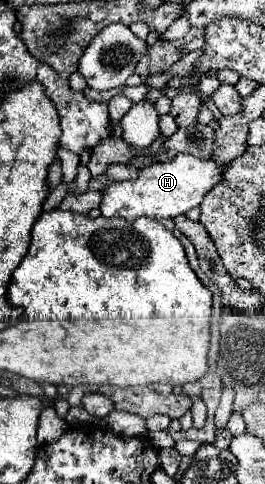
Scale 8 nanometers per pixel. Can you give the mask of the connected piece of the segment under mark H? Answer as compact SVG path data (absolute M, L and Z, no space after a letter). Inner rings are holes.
M176 156L172 162L156 162L138 172L136 180L112 182L102 190L102 216L120 216L128 222L138 216L148 218L174 218L186 214L190 208L200 206L204 194L222 182L222 168L218 168L212 160L200 160L196 156ZM130 192L130 204L126 204L126 196Z

